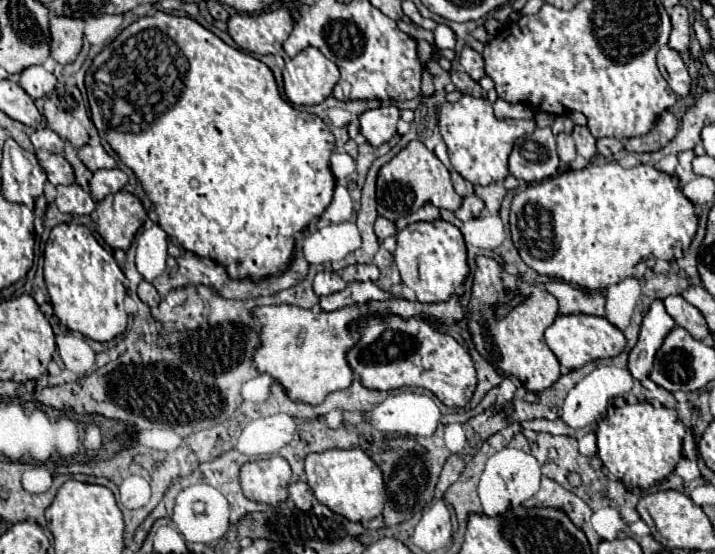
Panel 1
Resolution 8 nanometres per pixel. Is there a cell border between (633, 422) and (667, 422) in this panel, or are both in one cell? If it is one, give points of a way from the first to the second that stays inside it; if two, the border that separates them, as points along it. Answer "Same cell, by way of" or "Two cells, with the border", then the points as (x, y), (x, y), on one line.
Same cell, by way of (644, 419), (662, 414)

